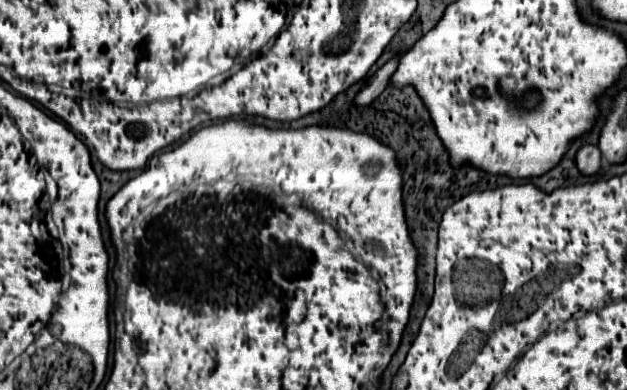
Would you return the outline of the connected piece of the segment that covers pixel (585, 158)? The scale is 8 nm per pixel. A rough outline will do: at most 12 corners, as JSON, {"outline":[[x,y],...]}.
{"outline":[[582,145],[576,165],[584,175],[602,169],[602,157],[596,145]]}

